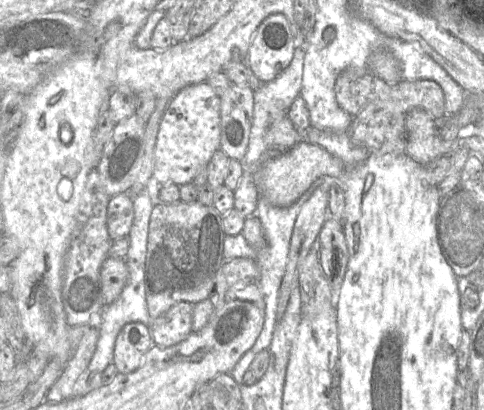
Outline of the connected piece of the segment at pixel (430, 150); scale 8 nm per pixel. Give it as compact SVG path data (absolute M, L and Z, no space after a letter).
M414 108L406 115L406 152L420 164L442 155L451 155L460 147L458 140L446 142L439 133L438 121L425 110Z

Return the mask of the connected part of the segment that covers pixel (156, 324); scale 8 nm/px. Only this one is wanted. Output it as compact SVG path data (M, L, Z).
M179 302L151 320L153 343L168 348L185 340L192 333L193 307L191 303Z

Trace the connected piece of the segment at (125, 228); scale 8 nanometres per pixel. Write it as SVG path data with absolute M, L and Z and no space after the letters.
M120 193L110 198L107 208L107 228L112 240L128 237L134 219L133 197Z

